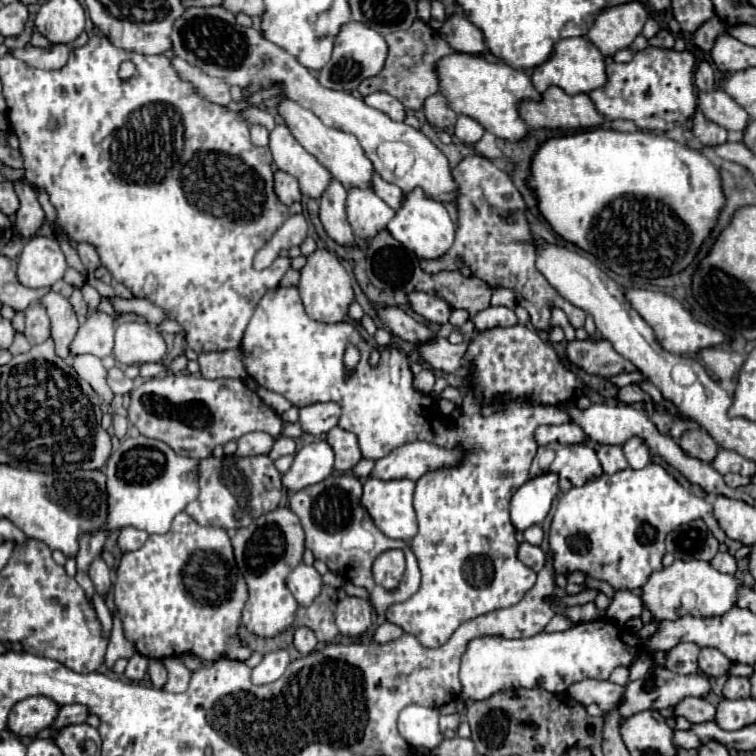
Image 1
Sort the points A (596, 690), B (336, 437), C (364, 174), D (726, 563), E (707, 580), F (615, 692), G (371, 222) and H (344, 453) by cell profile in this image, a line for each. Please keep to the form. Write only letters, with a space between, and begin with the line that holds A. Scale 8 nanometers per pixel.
A F
B H
C
D
E
G

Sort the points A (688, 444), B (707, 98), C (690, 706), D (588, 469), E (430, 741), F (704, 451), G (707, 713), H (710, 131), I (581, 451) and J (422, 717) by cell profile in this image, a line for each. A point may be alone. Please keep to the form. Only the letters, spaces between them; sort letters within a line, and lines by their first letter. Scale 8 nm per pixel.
A F
B
C G
D I
E J
H

